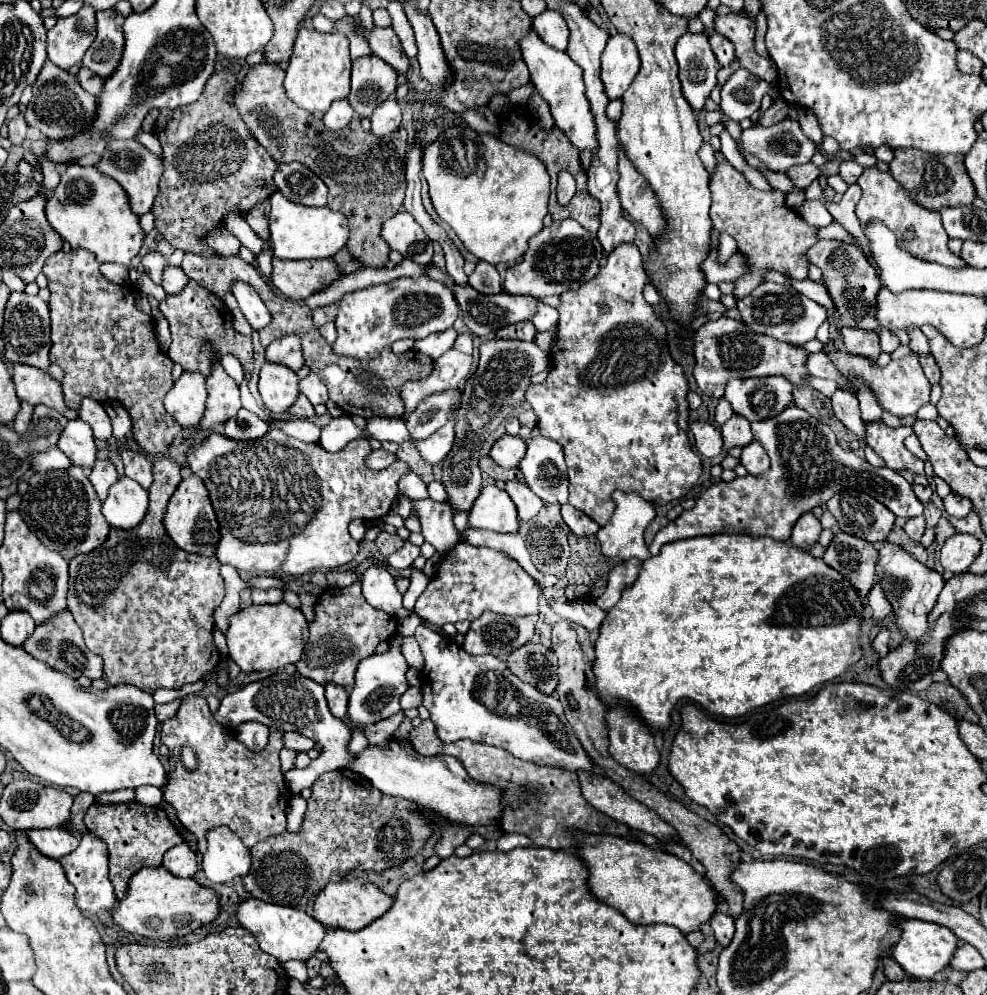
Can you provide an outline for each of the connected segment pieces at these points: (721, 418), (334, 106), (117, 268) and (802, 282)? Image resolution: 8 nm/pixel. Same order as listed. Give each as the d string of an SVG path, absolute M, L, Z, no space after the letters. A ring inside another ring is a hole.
M721 397L719 399L719 405L717 405L717 411L715 411L715 421L719 425L723 425L731 415L733 415L733 409L729 407L729 401L725 397Z
M337 99L331 103L331 109L325 113L323 123L327 125L327 129L343 129L349 125L353 117L353 107L349 107L347 99Z
M103 263L103 265L101 265L101 273L103 273L109 281L113 281L113 283L117 283L117 285L127 283L127 279L129 279L129 267L117 265L117 263Z
M789 277L789 283L793 285L793 289L797 293L813 299L815 303L823 305L829 311L835 311L835 303L833 303L833 299L831 299L831 295L829 295L829 291L827 291L823 281L811 281L809 277L807 279L793 279L793 277Z

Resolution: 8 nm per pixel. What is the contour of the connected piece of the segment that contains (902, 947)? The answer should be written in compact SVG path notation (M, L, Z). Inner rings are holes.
M905 919L901 923L903 935L897 941L897 945L891 951L891 957L913 977L917 979L933 979L935 973L943 971L949 967L955 949L959 947L959 939L957 935L953 935L947 927L941 927L937 923L929 923L929 921L921 921L921 919Z

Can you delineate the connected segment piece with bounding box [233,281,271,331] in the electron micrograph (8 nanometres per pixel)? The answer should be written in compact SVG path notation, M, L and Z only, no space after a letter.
M241 281L233 283L233 295L237 297L239 309L245 315L245 319L249 321L249 325L253 327L253 331L259 331L269 325L271 313L265 307L265 303L261 301L261 297L253 291L253 287L249 287L247 283L241 283Z

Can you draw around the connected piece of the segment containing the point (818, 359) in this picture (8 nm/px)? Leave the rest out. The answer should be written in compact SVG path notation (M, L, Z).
M825 351L819 353L811 353L807 359L807 371L813 377L821 377L821 379L833 379L837 381L839 387L843 387L843 379L839 377L839 371L833 367L831 359L825 355Z

